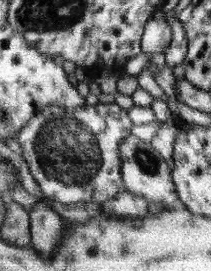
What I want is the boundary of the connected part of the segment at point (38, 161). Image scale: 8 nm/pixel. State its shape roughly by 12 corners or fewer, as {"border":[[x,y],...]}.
{"border":[[51,105],[17,141],[46,198],[125,189],[128,111]]}

